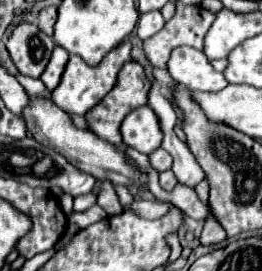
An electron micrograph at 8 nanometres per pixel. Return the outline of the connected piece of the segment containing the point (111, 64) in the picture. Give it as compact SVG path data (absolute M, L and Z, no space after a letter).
M123 41L120 45L117 45L117 48L113 49L105 57L99 65L91 67L87 65L81 57L73 55L69 57L69 63L65 67L65 73L61 77L61 83L59 87L51 93L53 101L57 107L61 107L63 111L67 113L77 113L77 115L85 115L91 107L95 107L115 85L117 81L117 73L121 71L121 67L131 61L131 43L129 41Z

